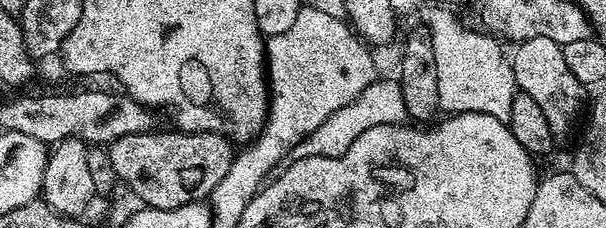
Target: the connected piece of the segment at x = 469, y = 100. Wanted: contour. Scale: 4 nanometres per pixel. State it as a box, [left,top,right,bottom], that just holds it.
[430,20,518,121]

